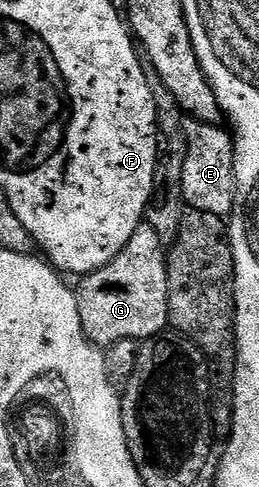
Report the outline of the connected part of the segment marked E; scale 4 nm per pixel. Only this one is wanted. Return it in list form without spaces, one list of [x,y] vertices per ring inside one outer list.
[[[189,121],[185,125],[186,140],[186,168],[182,168],[182,196],[191,209],[210,212],[214,216],[227,219],[232,212],[234,196],[236,195],[236,181],[234,180],[234,138],[223,125],[207,126],[204,122]]]

